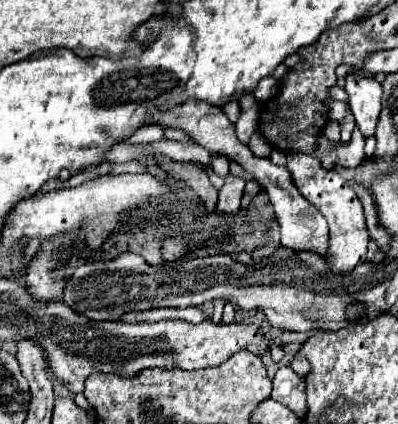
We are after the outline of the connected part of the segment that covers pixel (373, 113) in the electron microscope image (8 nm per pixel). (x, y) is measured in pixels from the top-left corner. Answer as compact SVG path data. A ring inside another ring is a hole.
M355 74L345 76L345 92L357 128L363 136L373 136L375 124L381 112L381 84L373 78L361 78Z

